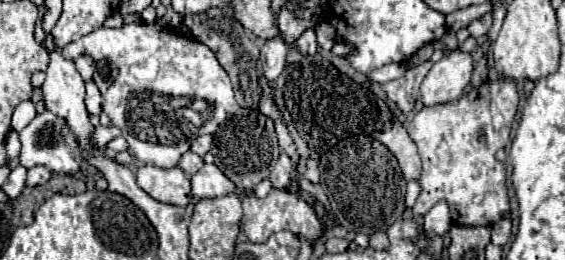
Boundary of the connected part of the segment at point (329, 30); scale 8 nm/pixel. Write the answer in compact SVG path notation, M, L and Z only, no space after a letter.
M323 20L317 24L315 30L317 30L317 42L319 42L319 46L325 48L325 50L331 50L333 44L337 42L335 29L332 25L328 21Z

